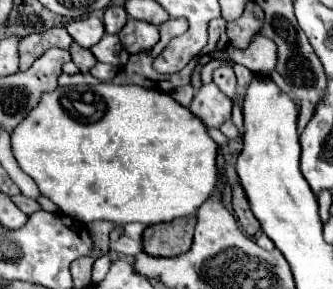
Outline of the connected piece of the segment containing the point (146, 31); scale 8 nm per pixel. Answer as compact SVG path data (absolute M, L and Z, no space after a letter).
M129 19L125 27L119 31L119 39L129 53L139 53L151 49L159 41L159 31L151 23Z

